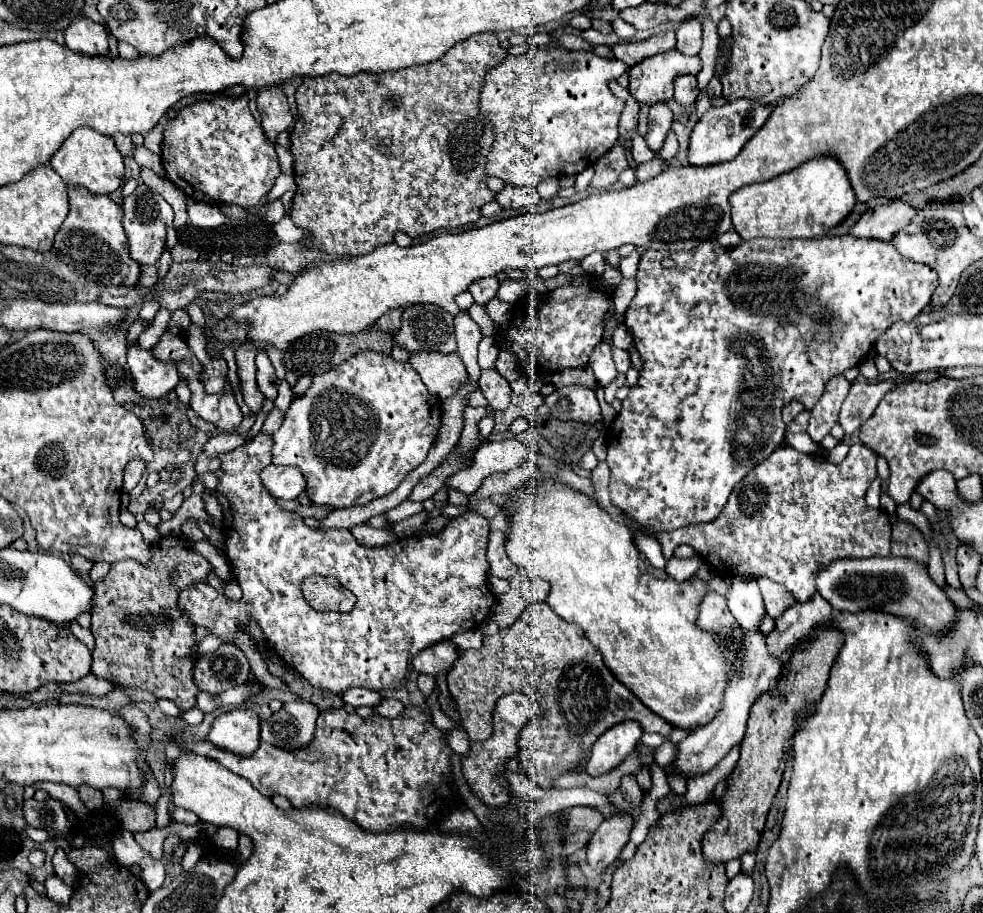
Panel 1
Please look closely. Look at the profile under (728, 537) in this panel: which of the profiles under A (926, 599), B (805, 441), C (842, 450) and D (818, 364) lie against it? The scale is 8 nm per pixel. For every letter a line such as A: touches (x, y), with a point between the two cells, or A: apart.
A: touches (843, 557)
B: touches (802, 451)
C: touches (840, 461)
D: touches (727, 498)

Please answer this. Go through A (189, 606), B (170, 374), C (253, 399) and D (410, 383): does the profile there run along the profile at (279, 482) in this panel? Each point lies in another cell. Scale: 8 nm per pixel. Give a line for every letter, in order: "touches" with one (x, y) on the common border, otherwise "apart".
A: touches (263, 484)
B: apart
C: apart
D: touches (293, 467)

